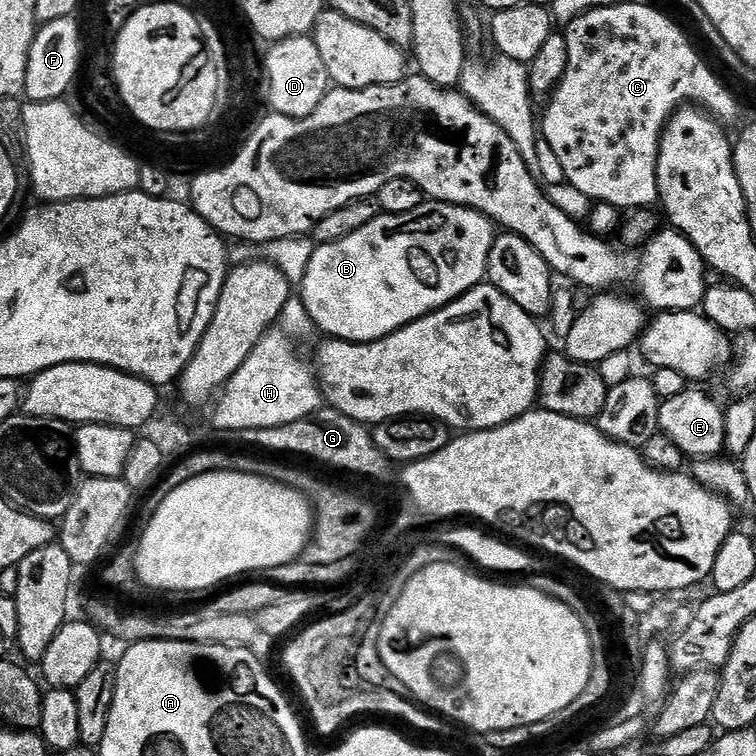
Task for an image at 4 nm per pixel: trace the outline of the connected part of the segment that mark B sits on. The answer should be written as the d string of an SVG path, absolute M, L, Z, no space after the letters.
M426 202L422 206L418 206L418 210L410 210L410 214L402 214L401 216L381 214L374 218L374 222L362 226L362 230L357 230L354 234L342 238L342 242L317 244L314 258L310 258L310 266L306 266L306 278L298 286L298 296L300 292L299 299L306 306L313 325L317 329L321 328L322 331L328 332L324 334L337 340L352 340L356 344L368 344L371 340L380 340L400 328L405 328L406 325L412 324L415 320L421 320L423 316L428 316L437 308L444 308L451 300L456 300L463 292L468 292L481 283L488 270L488 255L493 239L494 225L488 217L472 208L463 208L457 204Z

